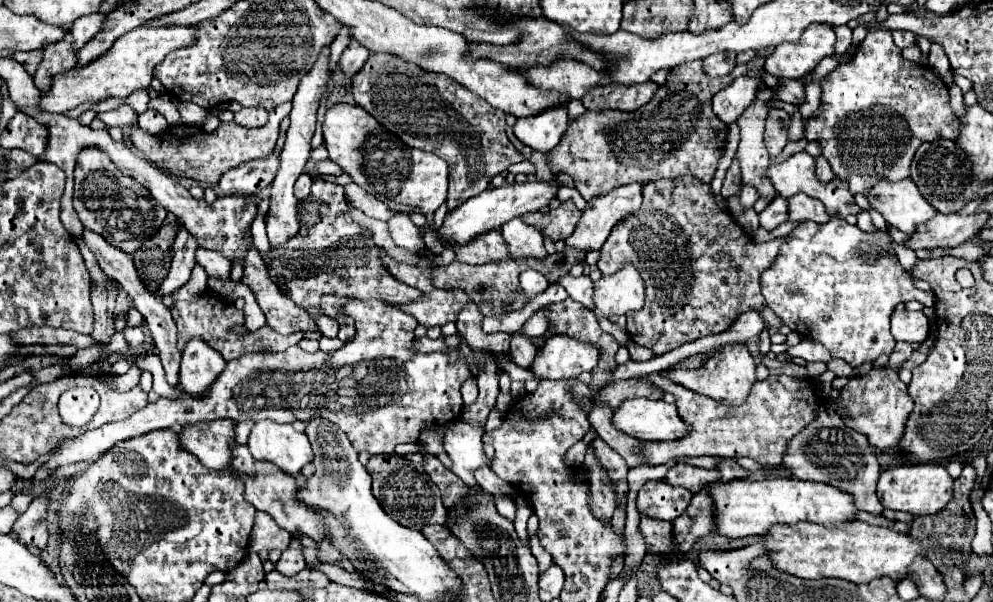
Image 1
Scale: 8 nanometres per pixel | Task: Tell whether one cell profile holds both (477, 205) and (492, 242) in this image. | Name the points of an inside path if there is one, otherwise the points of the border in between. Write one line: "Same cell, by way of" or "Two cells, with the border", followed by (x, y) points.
Two cells, with the border (446, 244), (466, 244), (466, 242), (480, 234), (500, 229)

